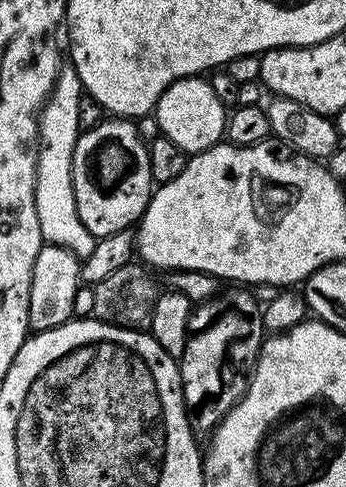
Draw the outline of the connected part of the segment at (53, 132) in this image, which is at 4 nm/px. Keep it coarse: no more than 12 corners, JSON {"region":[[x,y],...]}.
{"region":[[62,65],[39,111],[35,208],[46,243],[85,259],[97,239],[71,180],[81,81]]}

